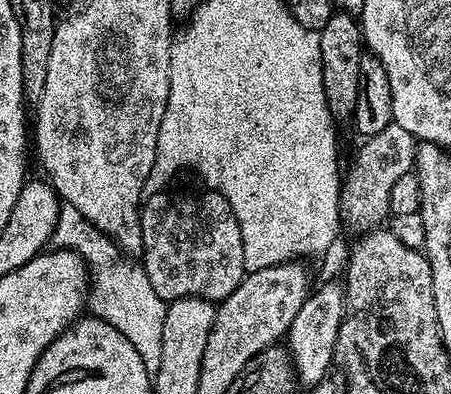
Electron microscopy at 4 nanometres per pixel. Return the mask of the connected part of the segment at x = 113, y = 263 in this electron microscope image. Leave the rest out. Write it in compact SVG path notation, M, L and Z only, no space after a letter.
M66 203L59 206L53 241L58 248L68 249L82 259L89 274L90 296L95 296L99 304L98 316L117 327L117 331L121 331L133 347L137 347L137 355L141 355L147 372L153 375L157 367L161 367L161 331L165 331L168 302L153 291L153 283L149 283L149 275L142 264L135 259L125 259L110 237L105 236L92 221L85 219L77 207Z

